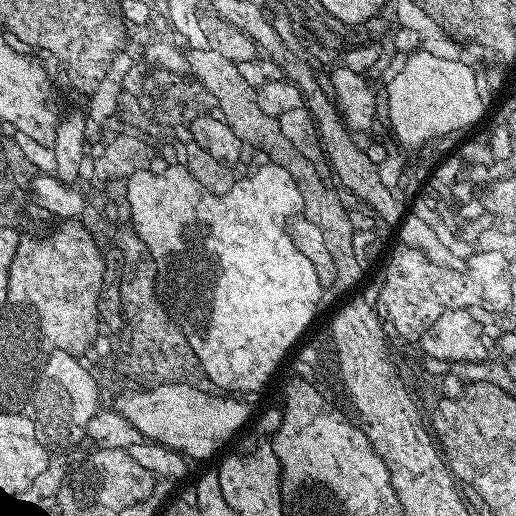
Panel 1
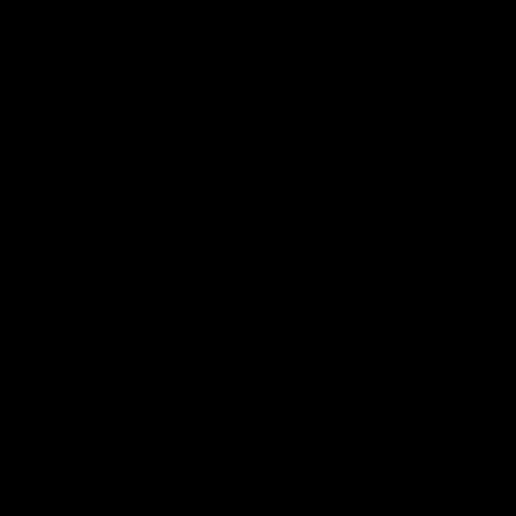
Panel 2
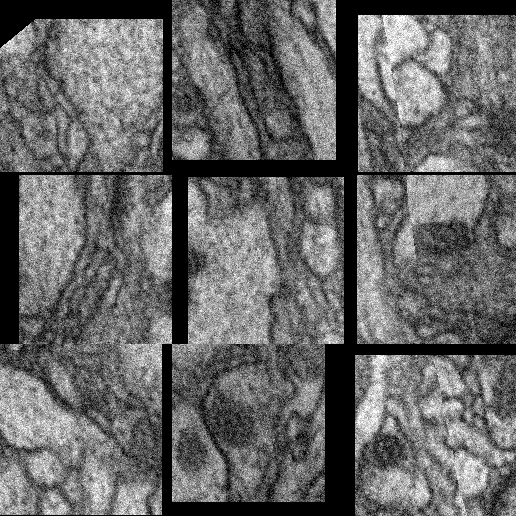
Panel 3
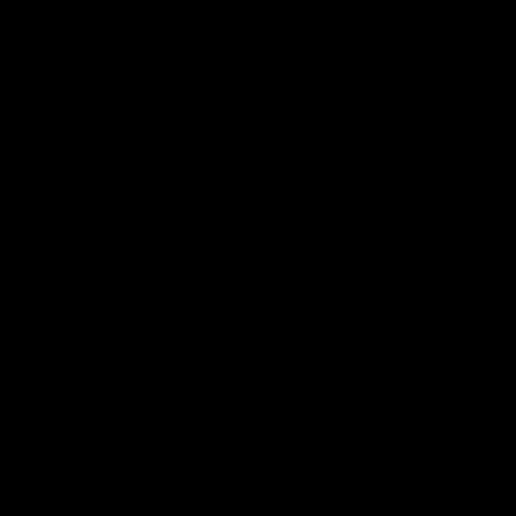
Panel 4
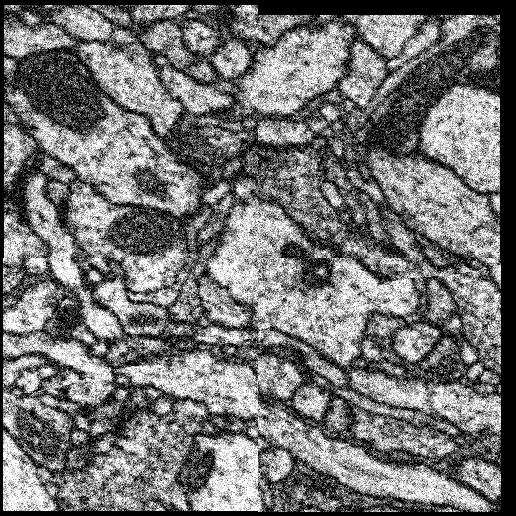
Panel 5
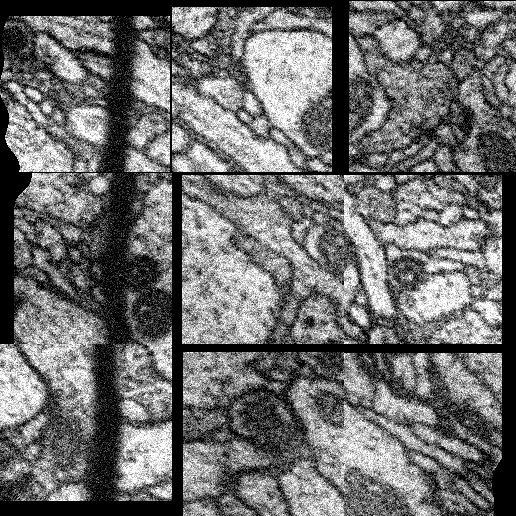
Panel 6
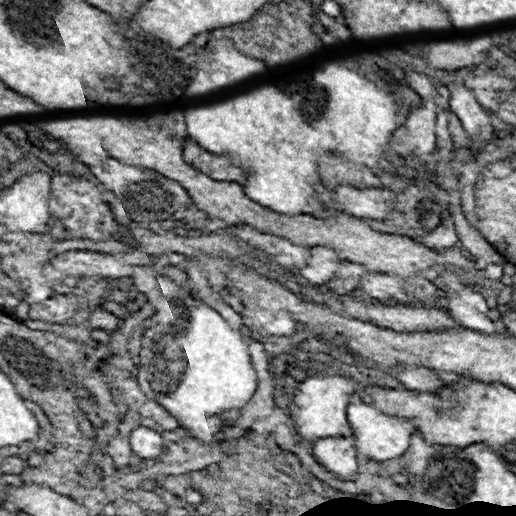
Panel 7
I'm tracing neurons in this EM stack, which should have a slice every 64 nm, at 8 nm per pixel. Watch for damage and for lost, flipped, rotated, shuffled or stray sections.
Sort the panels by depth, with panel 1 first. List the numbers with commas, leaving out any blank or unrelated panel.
1, 7, 6, 3, 5

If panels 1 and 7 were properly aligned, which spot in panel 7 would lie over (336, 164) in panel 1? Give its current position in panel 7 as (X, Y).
(242, 244)

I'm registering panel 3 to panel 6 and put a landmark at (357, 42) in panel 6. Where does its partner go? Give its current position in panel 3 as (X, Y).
(486, 201)

